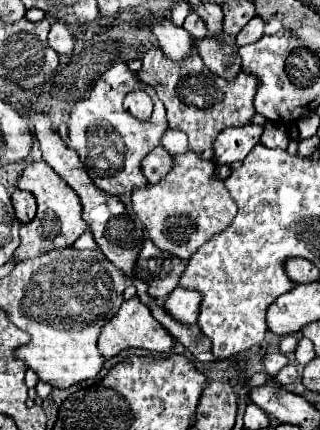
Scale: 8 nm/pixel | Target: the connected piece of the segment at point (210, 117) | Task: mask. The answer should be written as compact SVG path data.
M159 48L149 50L143 56L143 66L137 72L137 78L143 84L149 84L157 90L159 100L167 108L167 122L171 130L181 130L189 138L191 150L201 156L209 158L213 154L213 142L219 132L231 126L245 126L249 124L251 116L255 114L253 108L253 96L257 88L257 78L251 74L241 72L233 82L221 80L219 76L213 76L209 68L205 68L203 60L199 56L193 56L189 64L173 64L171 60L165 60L163 52Z

